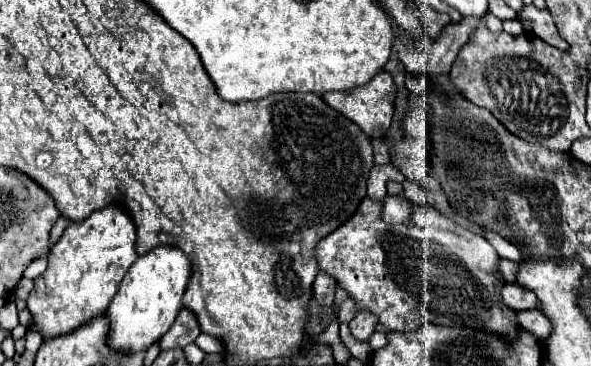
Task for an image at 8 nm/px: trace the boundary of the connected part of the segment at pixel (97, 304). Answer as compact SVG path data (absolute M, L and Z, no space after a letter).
M117 203L91 213L91 217L87 217L81 223L71 223L65 229L63 237L57 241L57 245L53 245L53 249L51 249L47 271L33 281L35 287L27 299L27 309L33 317L33 329L39 331L43 335L43 339L53 339L59 335L73 333L75 329L83 327L91 319L105 315L113 295L119 289L123 275L135 261L137 261L135 225L133 225L131 217L127 215L127 211L121 209Z

